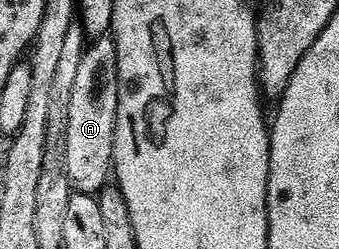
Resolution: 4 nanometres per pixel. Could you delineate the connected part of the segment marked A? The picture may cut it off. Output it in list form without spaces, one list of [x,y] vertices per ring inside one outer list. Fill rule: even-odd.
[[[109,35],[96,38],[79,63],[79,75],[75,75],[75,91],[71,91],[67,115],[65,170],[70,186],[76,192],[97,195],[110,184],[109,172],[115,169],[113,144],[118,125],[120,82],[116,40]]]

